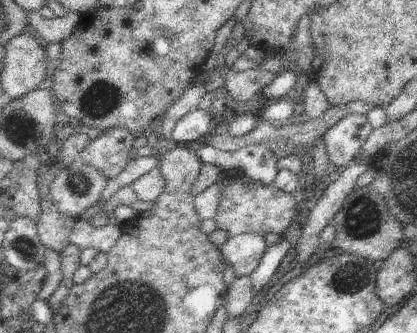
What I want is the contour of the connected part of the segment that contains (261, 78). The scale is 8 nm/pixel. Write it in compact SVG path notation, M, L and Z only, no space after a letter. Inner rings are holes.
M259 68L247 69L245 71L228 70L223 79L219 81L234 98L244 100L256 97L265 86L271 84L274 74L271 71Z

